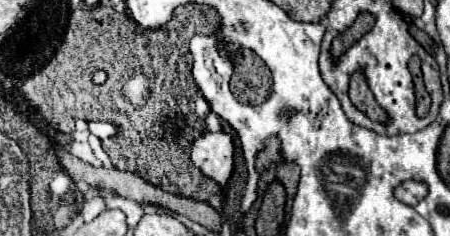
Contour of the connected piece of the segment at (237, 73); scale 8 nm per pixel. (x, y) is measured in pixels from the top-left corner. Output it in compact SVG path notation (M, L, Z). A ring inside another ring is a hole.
M249 49L242 50L232 61L234 72L230 89L235 98L251 105L266 101L271 92L272 77L265 63Z

